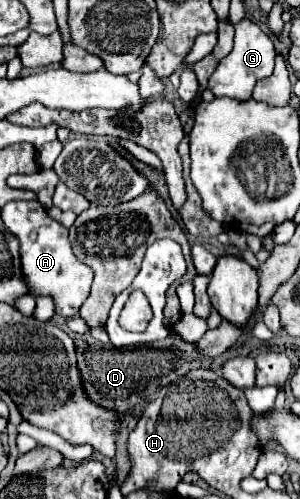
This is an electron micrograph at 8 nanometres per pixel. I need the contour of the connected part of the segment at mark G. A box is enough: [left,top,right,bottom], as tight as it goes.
[208,17,276,101]

